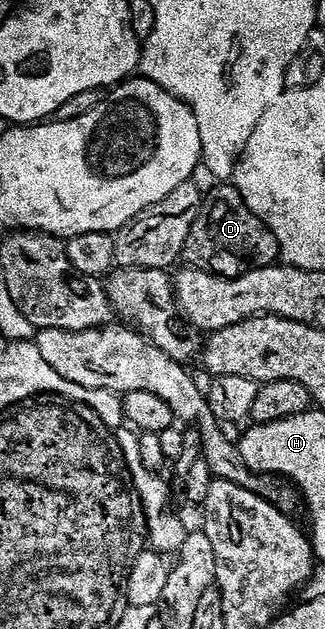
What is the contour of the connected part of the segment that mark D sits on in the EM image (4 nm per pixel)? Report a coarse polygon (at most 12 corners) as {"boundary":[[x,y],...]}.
{"boundary":[[231,184],[203,199],[182,261],[240,278],[280,261]]}

